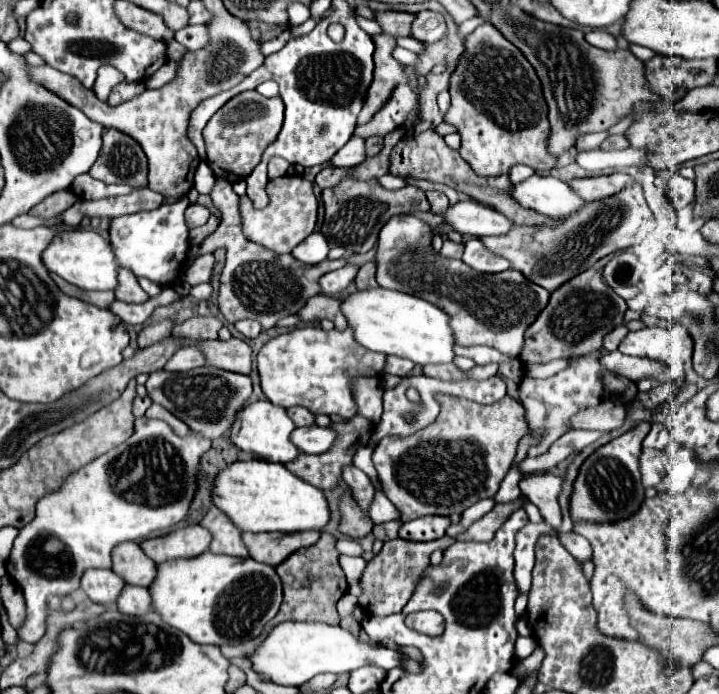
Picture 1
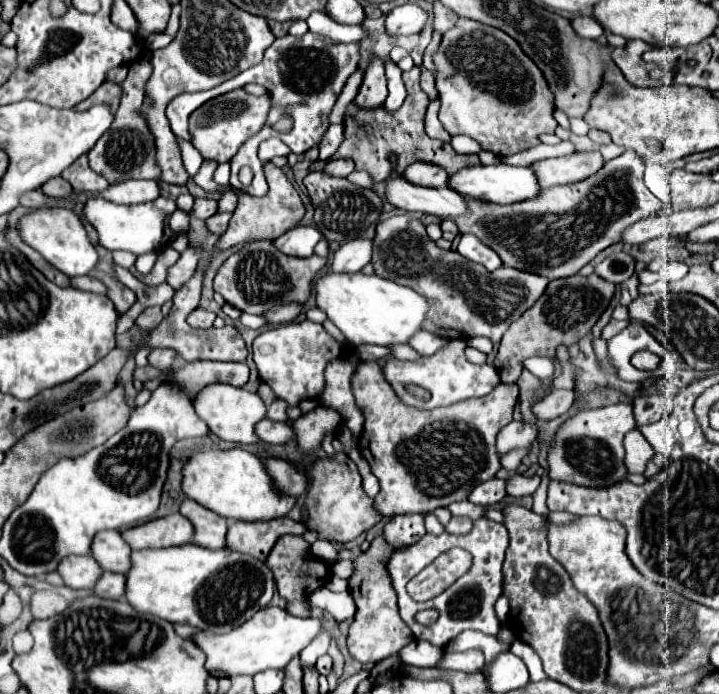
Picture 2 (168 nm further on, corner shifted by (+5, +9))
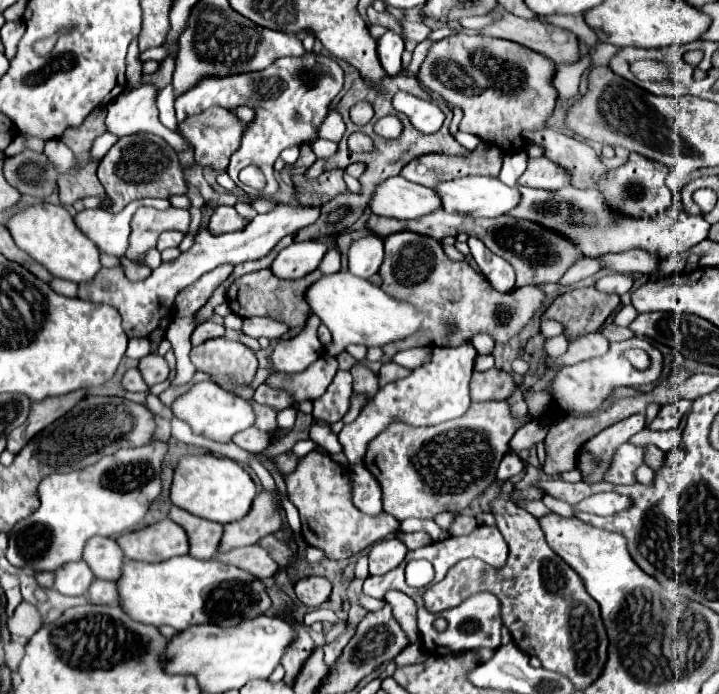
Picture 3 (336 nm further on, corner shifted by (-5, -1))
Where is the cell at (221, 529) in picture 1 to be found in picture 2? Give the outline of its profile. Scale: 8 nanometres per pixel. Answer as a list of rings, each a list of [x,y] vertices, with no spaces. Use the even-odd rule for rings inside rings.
[[[186,498],[180,504],[180,514],[194,524],[194,544],[206,548],[226,548],[226,532],[228,532],[226,518],[190,498]]]

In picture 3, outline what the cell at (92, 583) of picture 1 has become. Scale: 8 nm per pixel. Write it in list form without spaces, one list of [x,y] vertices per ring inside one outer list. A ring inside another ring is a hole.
[[[78,560],[56,570],[54,588],[64,596],[84,596],[92,580],[94,580],[94,574],[90,574],[90,568],[86,566],[86,562]]]

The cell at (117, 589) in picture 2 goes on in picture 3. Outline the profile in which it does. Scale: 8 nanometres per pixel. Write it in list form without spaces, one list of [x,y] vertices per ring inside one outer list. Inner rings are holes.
[[[94,580],[88,594],[86,594],[86,598],[92,604],[118,604],[116,584],[106,582],[106,580]]]

